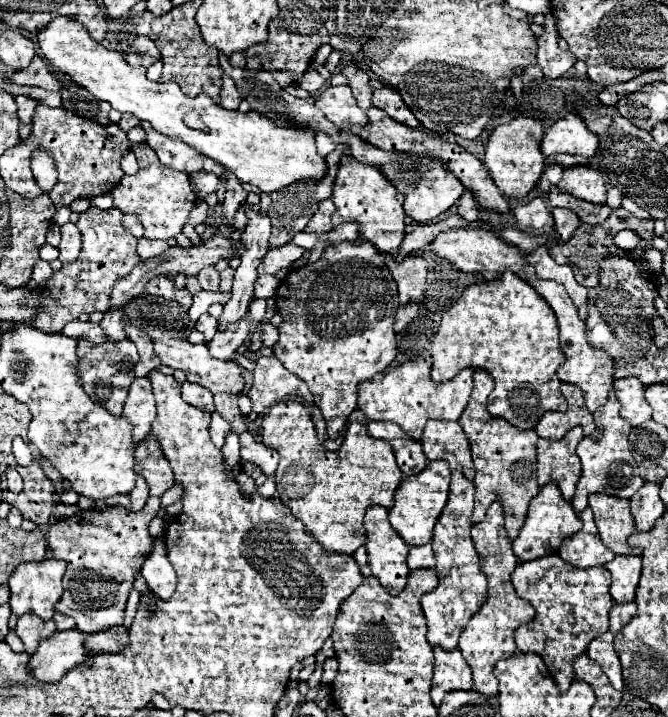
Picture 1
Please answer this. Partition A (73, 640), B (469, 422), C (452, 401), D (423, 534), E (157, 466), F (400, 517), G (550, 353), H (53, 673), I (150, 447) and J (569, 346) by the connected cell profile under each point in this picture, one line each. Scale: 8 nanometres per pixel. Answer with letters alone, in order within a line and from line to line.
A H
B
C
D F
E I
G
J

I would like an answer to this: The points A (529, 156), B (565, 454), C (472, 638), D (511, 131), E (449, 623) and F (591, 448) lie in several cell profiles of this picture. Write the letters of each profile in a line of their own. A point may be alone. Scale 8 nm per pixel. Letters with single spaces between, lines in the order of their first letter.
A D
B
C
E
F

